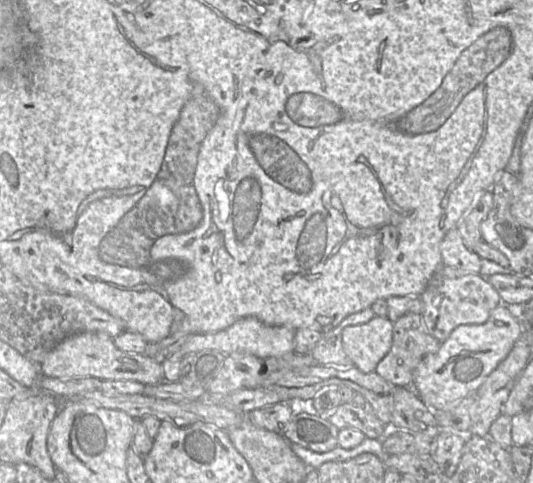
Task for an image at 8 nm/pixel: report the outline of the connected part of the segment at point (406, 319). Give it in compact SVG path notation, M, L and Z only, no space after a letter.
M408 312L393 322L391 348L387 355L378 363L375 373L395 386L409 387L413 382L415 368L426 356L437 352L440 345L441 343L426 330L421 315Z

